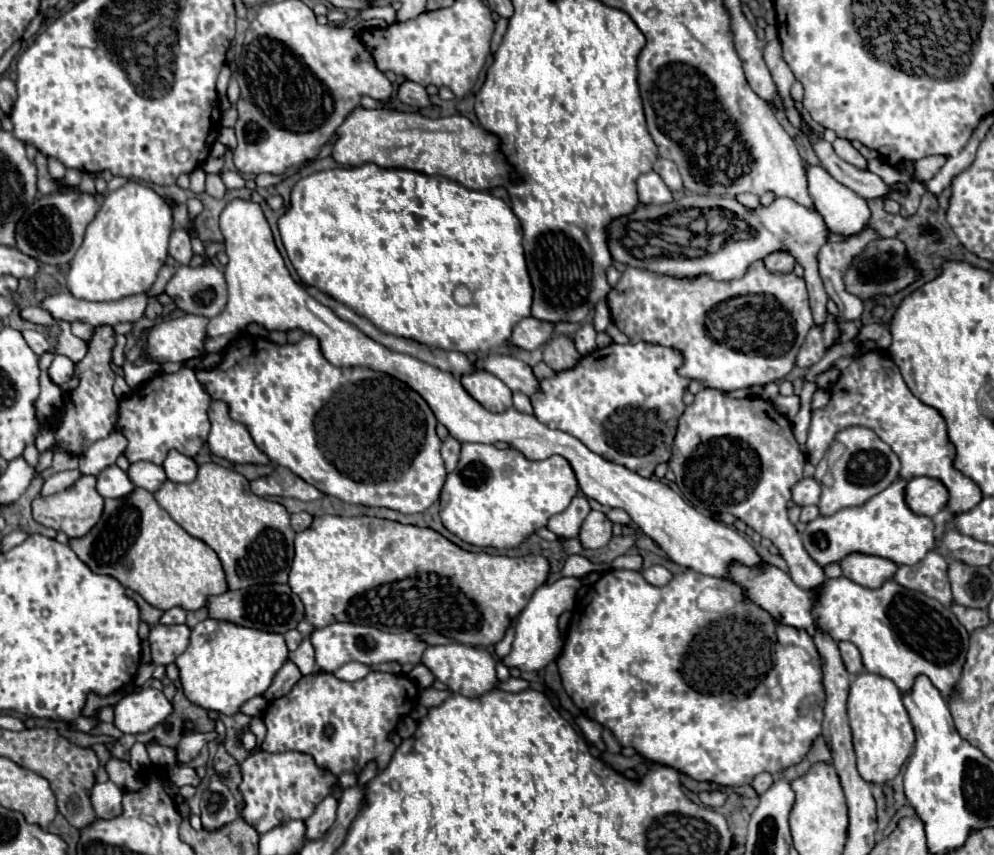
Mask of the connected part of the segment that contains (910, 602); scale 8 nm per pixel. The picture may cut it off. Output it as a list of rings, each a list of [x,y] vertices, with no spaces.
[[[838,577],[820,587],[812,613],[836,641],[850,641],[860,649],[866,671],[892,679],[904,695],[912,691],[916,677],[926,675],[944,699],[952,699],[962,679],[970,635],[936,599],[904,589],[896,581],[886,581],[880,589],[866,589],[848,577]]]

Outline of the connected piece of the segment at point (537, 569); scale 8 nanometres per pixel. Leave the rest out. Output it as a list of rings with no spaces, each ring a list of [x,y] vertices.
[[[322,515],[316,517],[314,523],[296,533],[294,539],[294,563],[290,569],[290,589],[302,599],[304,603],[304,617],[306,621],[320,629],[324,625],[330,625],[334,621],[348,621],[348,623],[358,623],[358,625],[372,625],[380,631],[386,633],[402,633],[402,631],[412,631],[412,633],[440,633],[446,635],[452,641],[464,643],[464,645],[474,645],[474,647],[488,647],[498,643],[504,637],[506,627],[510,625],[510,621],[526,607],[526,603],[530,601],[532,593],[546,583],[550,565],[548,559],[542,555],[524,555],[524,557],[506,557],[506,555],[488,555],[488,553],[470,553],[460,549],[458,545],[450,543],[446,537],[442,537],[440,533],[436,533],[434,529],[428,527],[416,527],[416,525],[402,525],[398,521],[388,521],[388,519],[378,519],[378,517],[336,517],[336,515]]]

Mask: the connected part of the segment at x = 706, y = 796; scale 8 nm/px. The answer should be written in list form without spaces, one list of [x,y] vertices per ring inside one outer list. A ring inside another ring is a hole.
[[[706,791],[706,793],[700,793],[698,797],[706,807],[720,807],[726,801],[726,795],[720,791]]]

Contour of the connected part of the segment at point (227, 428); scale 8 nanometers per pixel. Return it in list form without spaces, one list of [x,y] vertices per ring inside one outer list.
[[[212,401],[208,417],[212,423],[208,445],[214,455],[230,463],[270,465],[270,459],[256,447],[246,425],[230,417],[230,409],[224,401]]]

